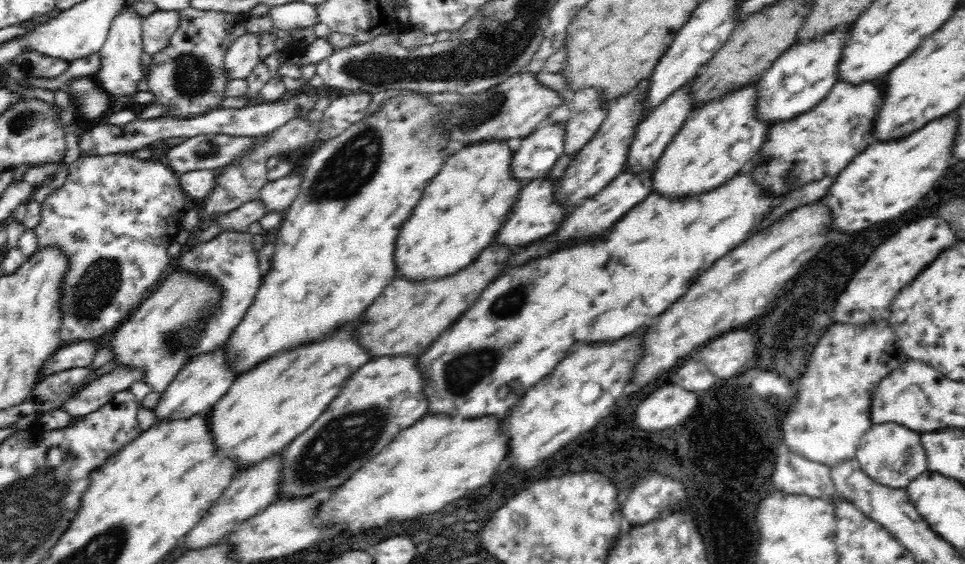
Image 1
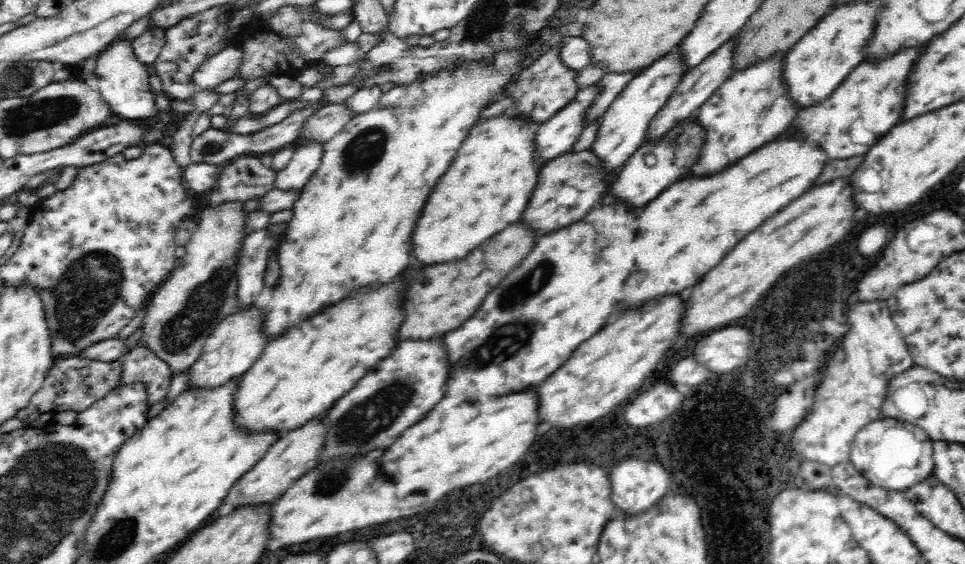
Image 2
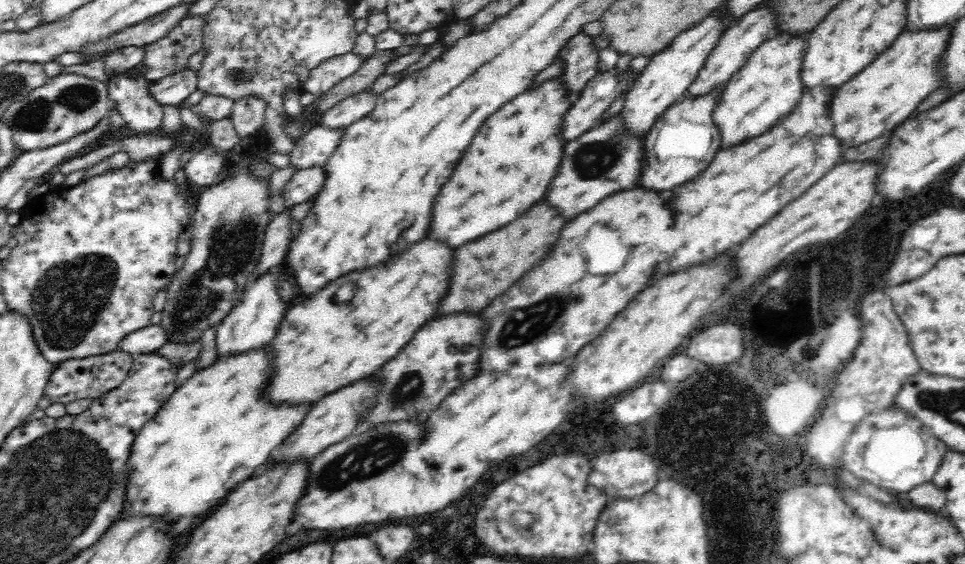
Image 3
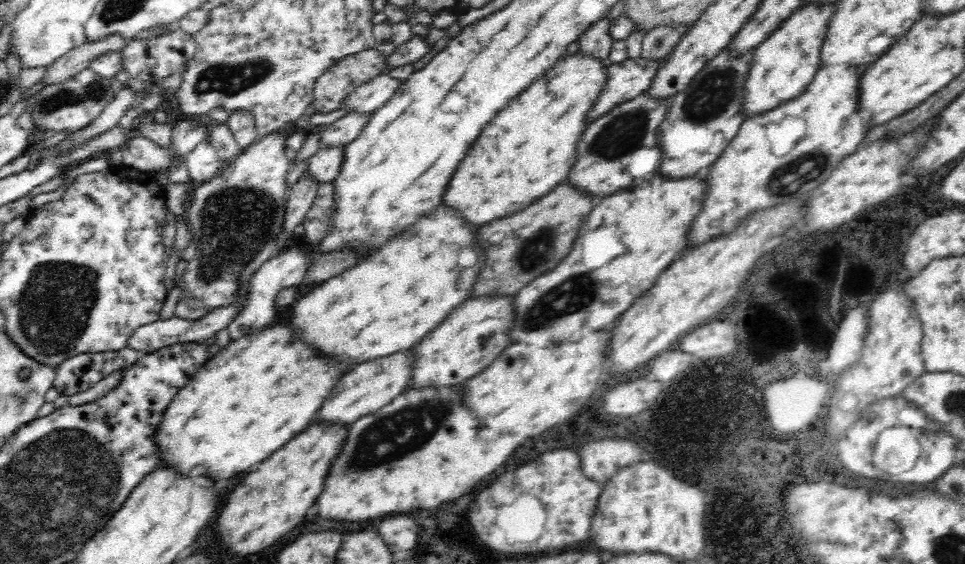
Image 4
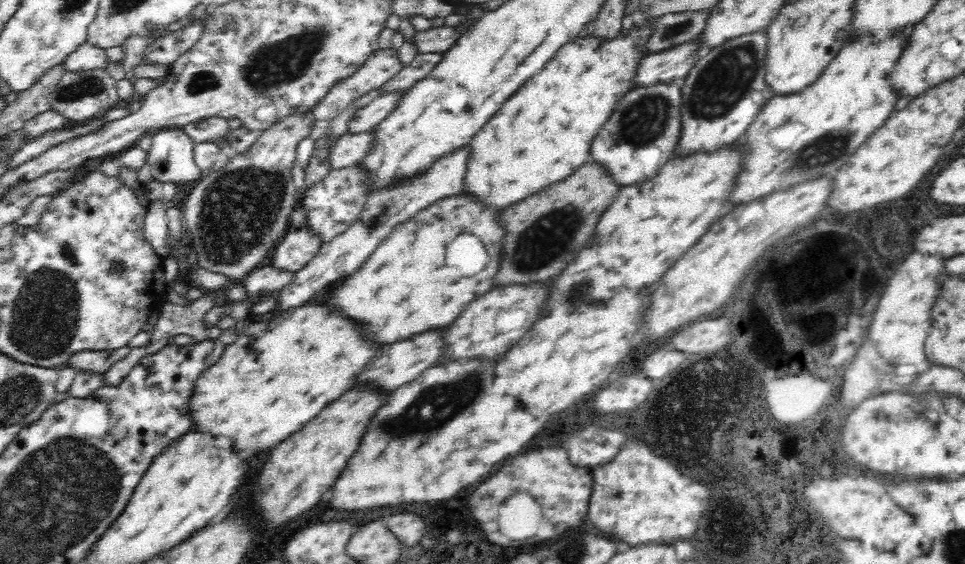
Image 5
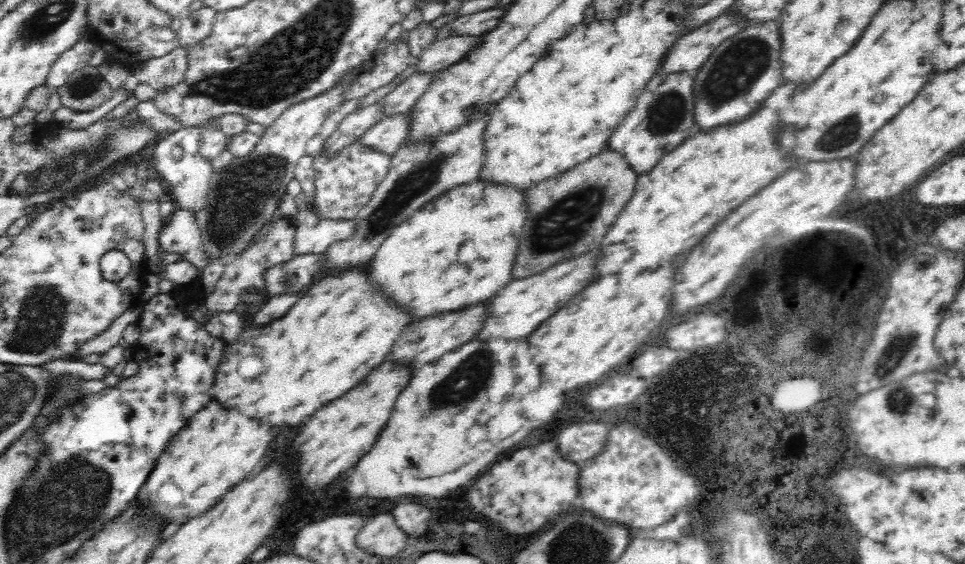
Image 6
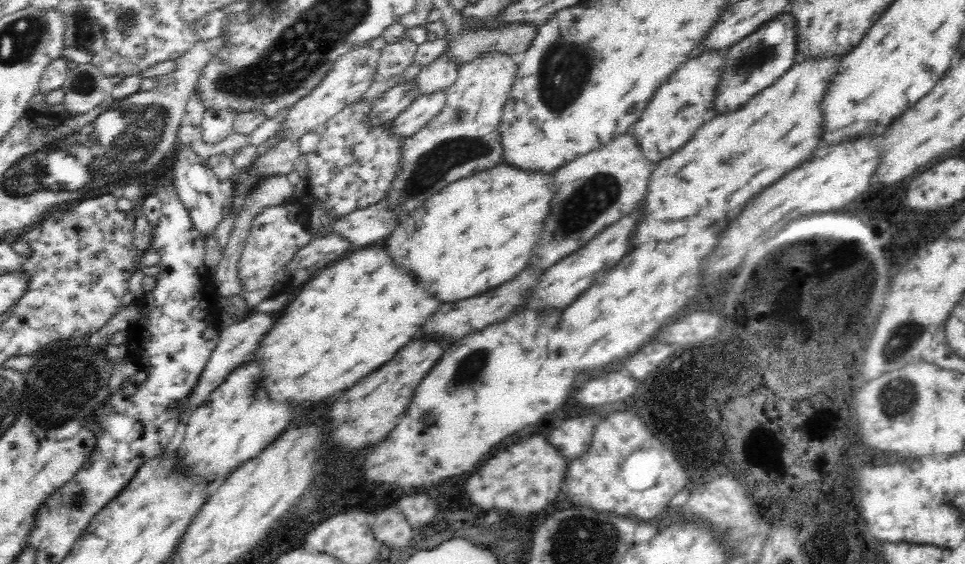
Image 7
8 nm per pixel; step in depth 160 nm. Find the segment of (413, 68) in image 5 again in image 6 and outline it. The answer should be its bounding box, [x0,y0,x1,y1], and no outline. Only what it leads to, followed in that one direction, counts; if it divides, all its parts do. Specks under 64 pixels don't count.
[416,33,484,71]

